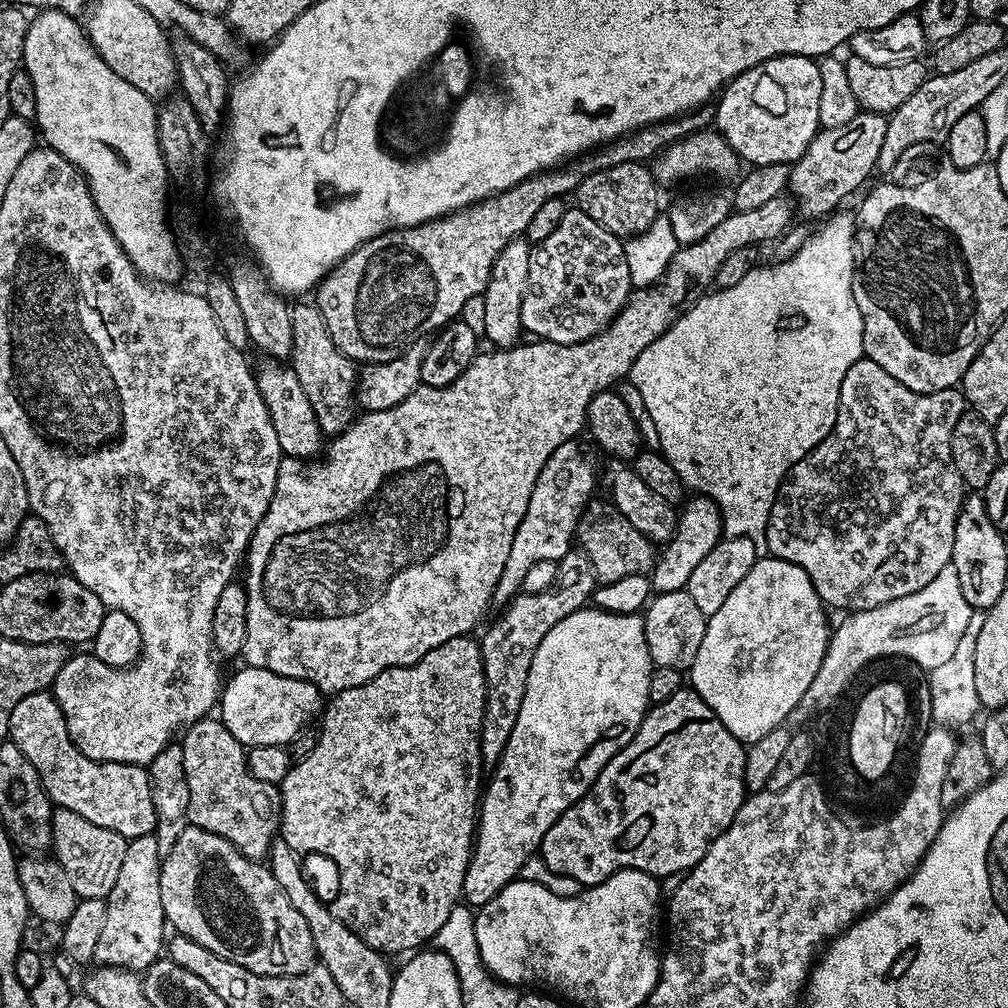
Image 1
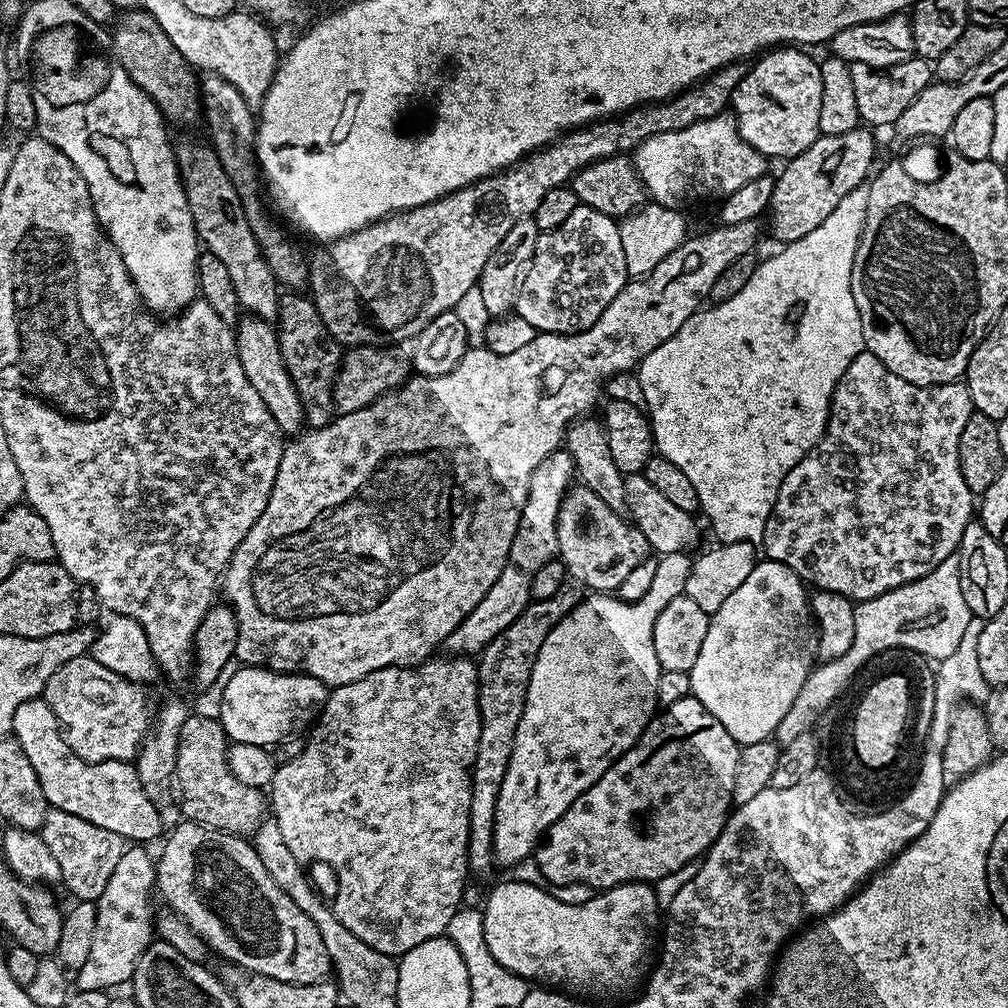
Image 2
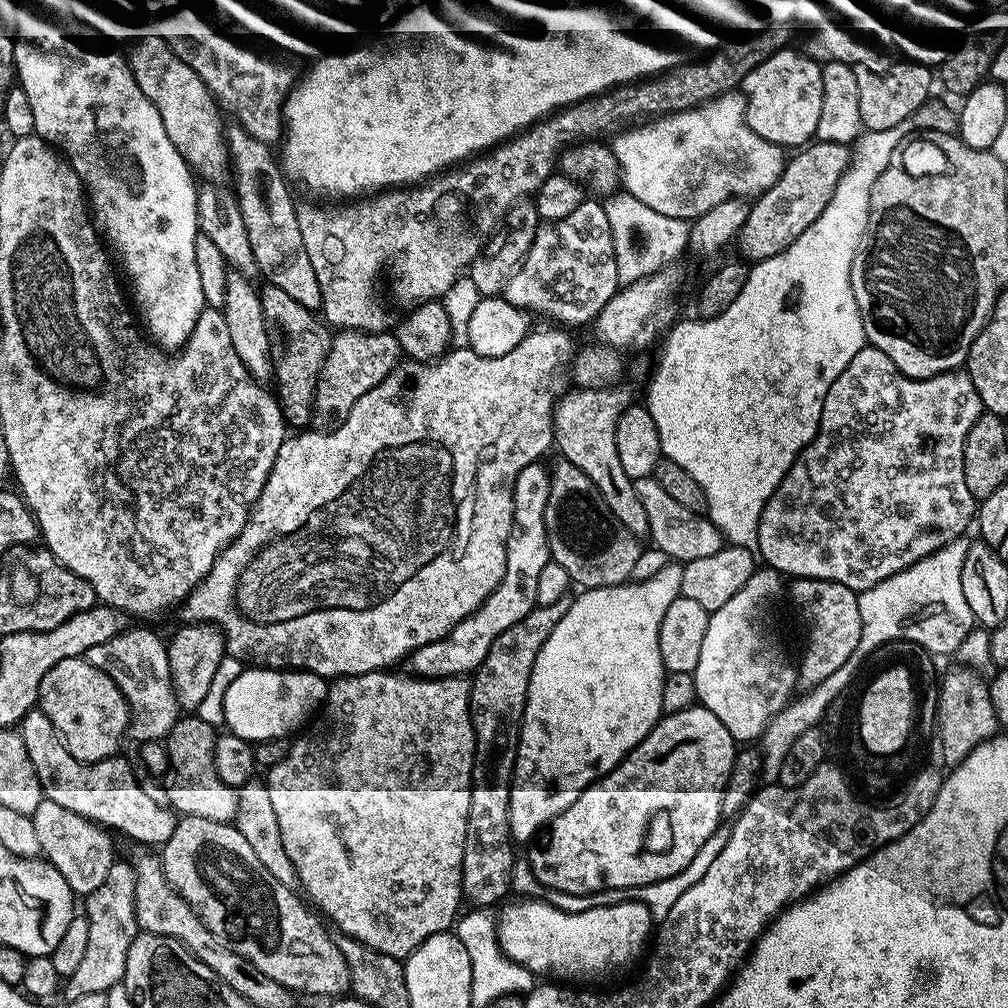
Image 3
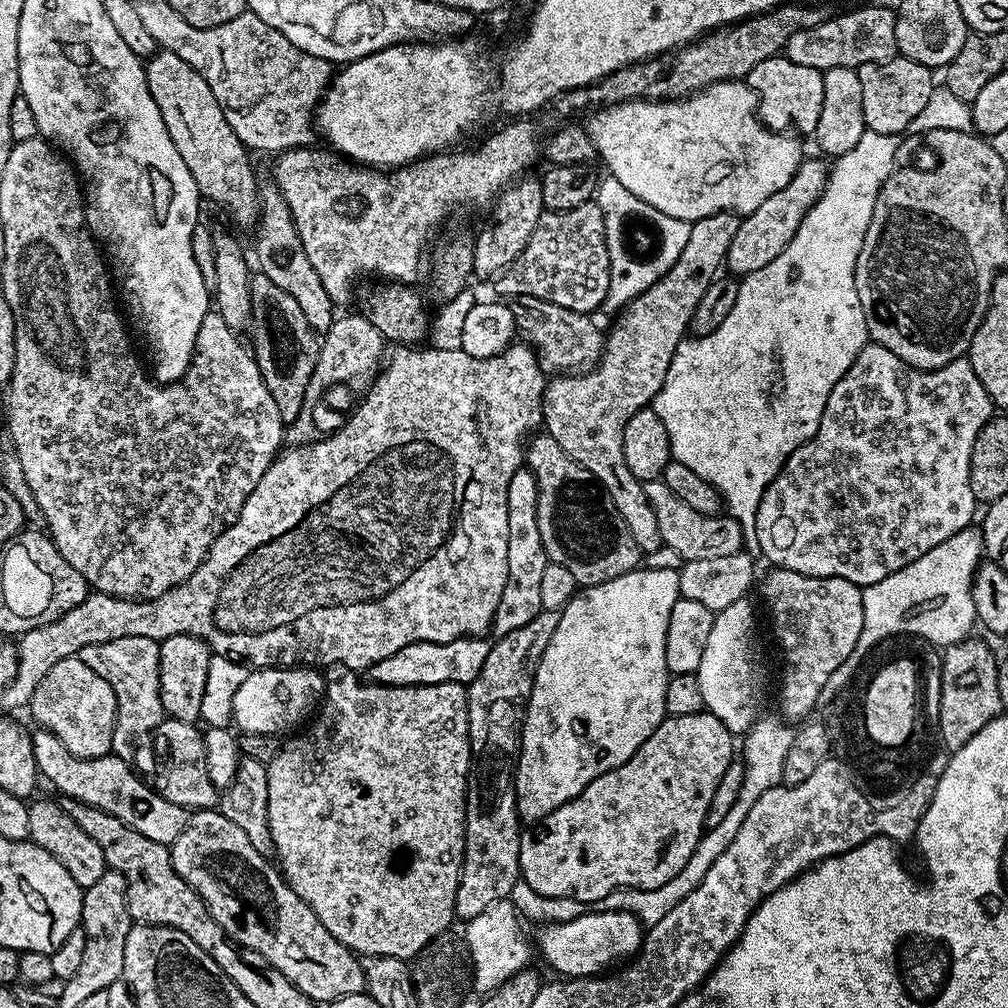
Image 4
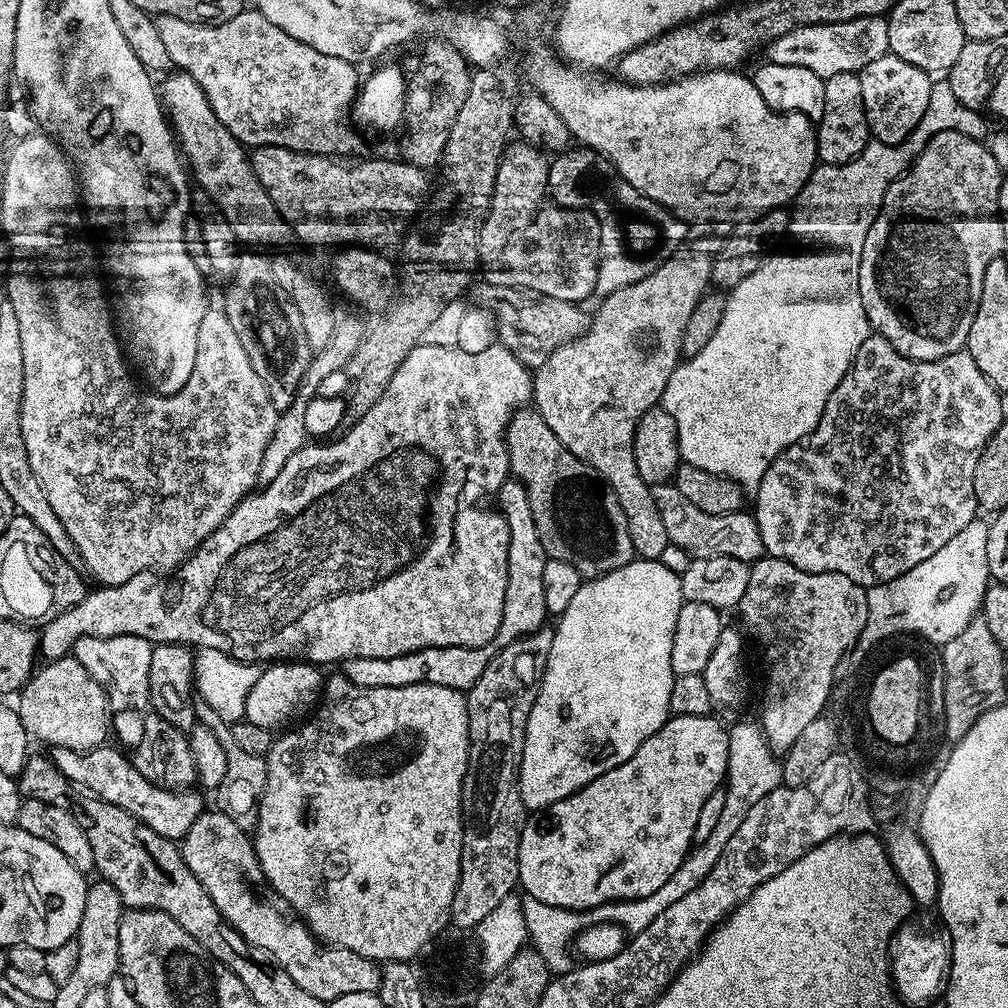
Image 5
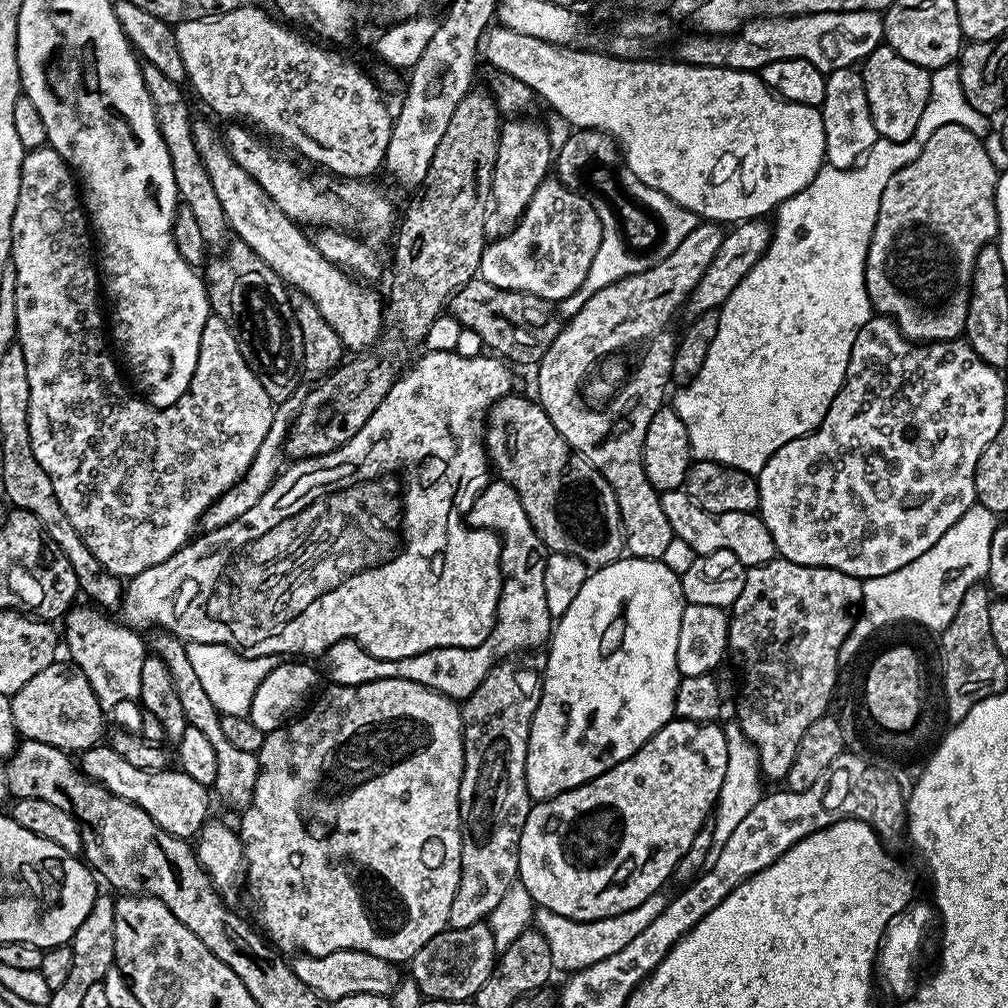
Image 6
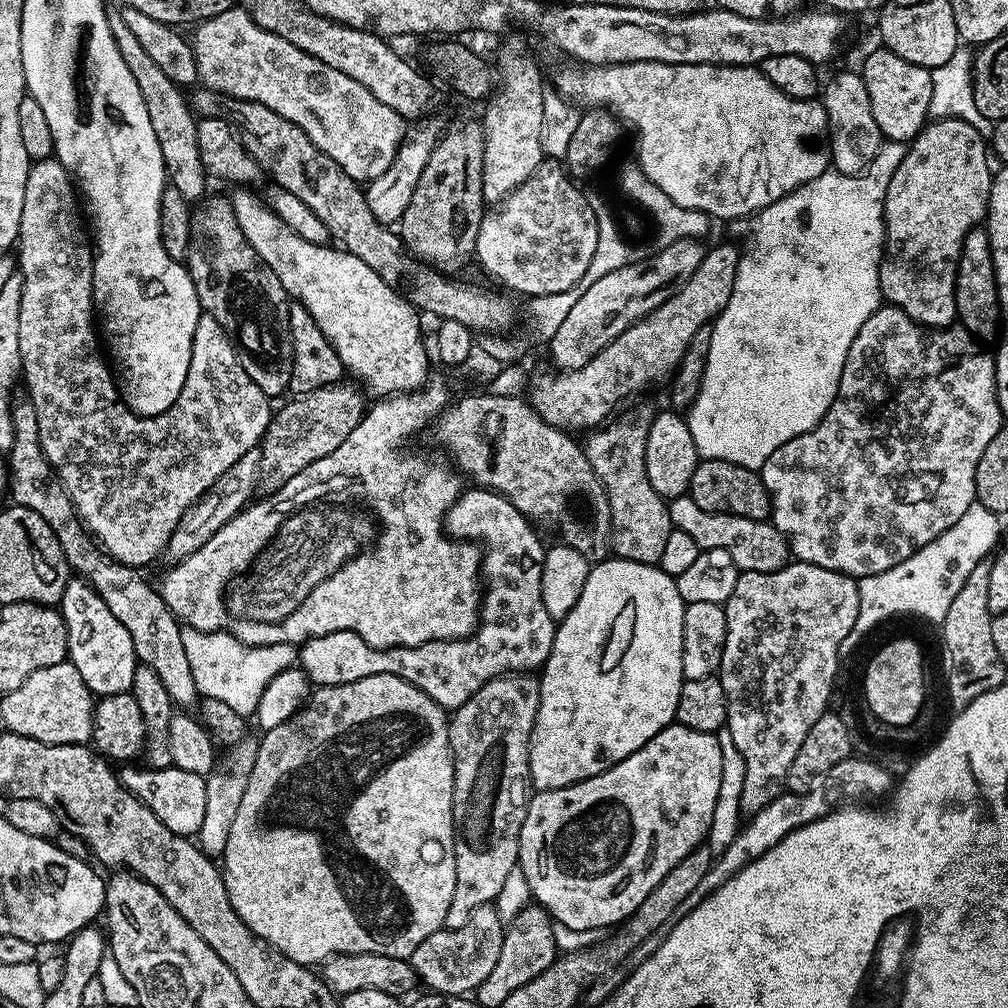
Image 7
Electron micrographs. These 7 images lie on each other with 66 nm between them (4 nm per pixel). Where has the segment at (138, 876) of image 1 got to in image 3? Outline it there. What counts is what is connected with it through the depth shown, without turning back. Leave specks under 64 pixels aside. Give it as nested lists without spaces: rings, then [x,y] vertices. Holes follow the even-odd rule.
[[[116,858],[107,871],[103,883],[98,889],[86,896],[82,915],[88,920],[86,930],[86,954],[74,970],[74,974],[66,977],[62,992],[68,1000],[79,998],[81,994],[98,994],[111,990],[115,984],[121,983],[126,970],[126,954],[130,950],[130,942],[138,931],[136,927],[136,911],[134,910],[134,886],[136,871],[127,859]]]

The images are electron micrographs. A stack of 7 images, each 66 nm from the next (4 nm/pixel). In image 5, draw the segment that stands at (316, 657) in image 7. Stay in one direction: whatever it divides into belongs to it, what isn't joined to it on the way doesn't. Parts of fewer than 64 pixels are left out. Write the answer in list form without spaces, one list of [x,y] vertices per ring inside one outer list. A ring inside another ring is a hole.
[[[515,478],[504,481],[498,493],[498,511],[510,526],[510,550],[508,551],[508,581],[506,582],[506,602],[502,610],[502,626],[498,634],[481,648],[420,648],[394,658],[362,658],[345,660],[342,674],[354,686],[381,688],[382,686],[406,686],[407,684],[433,684],[467,690],[486,670],[486,666],[500,652],[518,638],[534,630],[545,627],[550,613],[546,610],[546,598],[542,587],[542,566],[546,566],[548,555],[538,538],[538,526],[534,526],[534,514],[530,514],[530,498]]]

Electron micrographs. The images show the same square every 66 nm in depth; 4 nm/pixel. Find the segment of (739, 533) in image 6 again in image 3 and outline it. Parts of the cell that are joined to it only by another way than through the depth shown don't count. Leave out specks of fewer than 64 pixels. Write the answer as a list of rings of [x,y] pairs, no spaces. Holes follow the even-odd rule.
[[[647,476],[635,481],[636,493],[642,502],[643,509],[646,510],[646,519],[650,522],[648,536],[651,543],[658,550],[665,551],[672,562],[687,562],[694,558],[706,558],[710,554],[718,554],[720,548],[725,547],[724,535],[714,526],[714,522],[709,520],[707,515],[686,510],[686,506],[674,502],[662,486],[652,476]]]

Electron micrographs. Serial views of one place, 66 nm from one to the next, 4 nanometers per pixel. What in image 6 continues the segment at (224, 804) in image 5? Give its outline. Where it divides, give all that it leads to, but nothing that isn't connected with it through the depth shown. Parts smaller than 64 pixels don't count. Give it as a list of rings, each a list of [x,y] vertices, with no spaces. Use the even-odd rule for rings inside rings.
[[[156,634],[152,642],[150,640],[150,648],[156,657],[165,663],[170,678],[174,679],[175,692],[178,694],[178,700],[182,704],[182,712],[186,715],[189,727],[201,731],[209,739],[210,746],[217,755],[218,765],[215,782],[212,785],[213,791],[217,792],[224,803],[237,810],[247,808],[249,802],[252,801],[257,775],[260,772],[259,757],[255,753],[240,750],[238,746],[233,746],[227,741],[222,729],[221,713],[207,697],[206,690],[199,681],[198,673],[190,662],[190,654],[185,641],[171,634]]]

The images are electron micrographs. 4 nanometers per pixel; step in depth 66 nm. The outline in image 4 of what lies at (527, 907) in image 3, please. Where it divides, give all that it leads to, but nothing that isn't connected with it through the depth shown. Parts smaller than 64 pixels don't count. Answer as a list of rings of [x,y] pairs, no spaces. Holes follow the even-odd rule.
[[[629,912],[586,914],[561,924],[546,924],[539,929],[540,952],[550,967],[564,978],[598,976],[615,960],[627,961],[640,951],[645,929]]]

